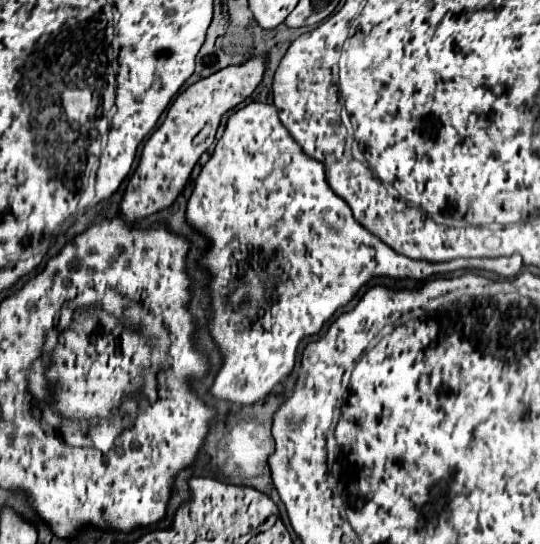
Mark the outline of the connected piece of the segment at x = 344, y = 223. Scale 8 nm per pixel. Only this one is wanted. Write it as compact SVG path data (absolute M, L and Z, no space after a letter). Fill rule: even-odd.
M249 103L229 117L227 129L217 141L215 153L195 181L195 189L187 207L187 219L205 235L209 235L210 241L210 247L202 254L199 267L208 269L212 276L211 289L215 296L212 296L211 317L207 328L224 357L211 393L219 399L235 401L241 405L255 405L259 401L265 401L267 395L291 373L299 341L303 337L317 335L321 331L321 325L339 307L347 305L359 291L359 287L365 285L371 277L411 277L421 281L431 275L445 275L461 269L485 269L503 277L515 277L523 267L521 255L471 257L429 263L395 253L389 245L379 241L353 219L351 209L345 205L345 201L337 199L337 195L327 187L325 167L301 153L301 147L281 125L277 109L267 103ZM243 263L249 263L255 271L267 271L269 285L277 287L273 309L263 303L259 319L253 325L247 323L240 312L236 313L238 305L225 308L231 294L237 289L237 283L243 283ZM277 279L283 279L285 283L277 285Z

